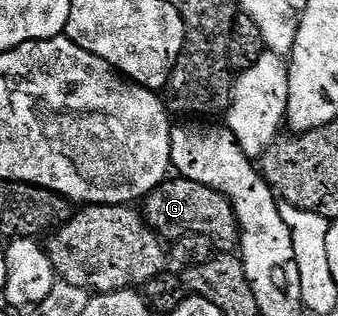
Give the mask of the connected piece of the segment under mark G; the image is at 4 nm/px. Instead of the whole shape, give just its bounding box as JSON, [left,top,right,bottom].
[140,177,240,251]

